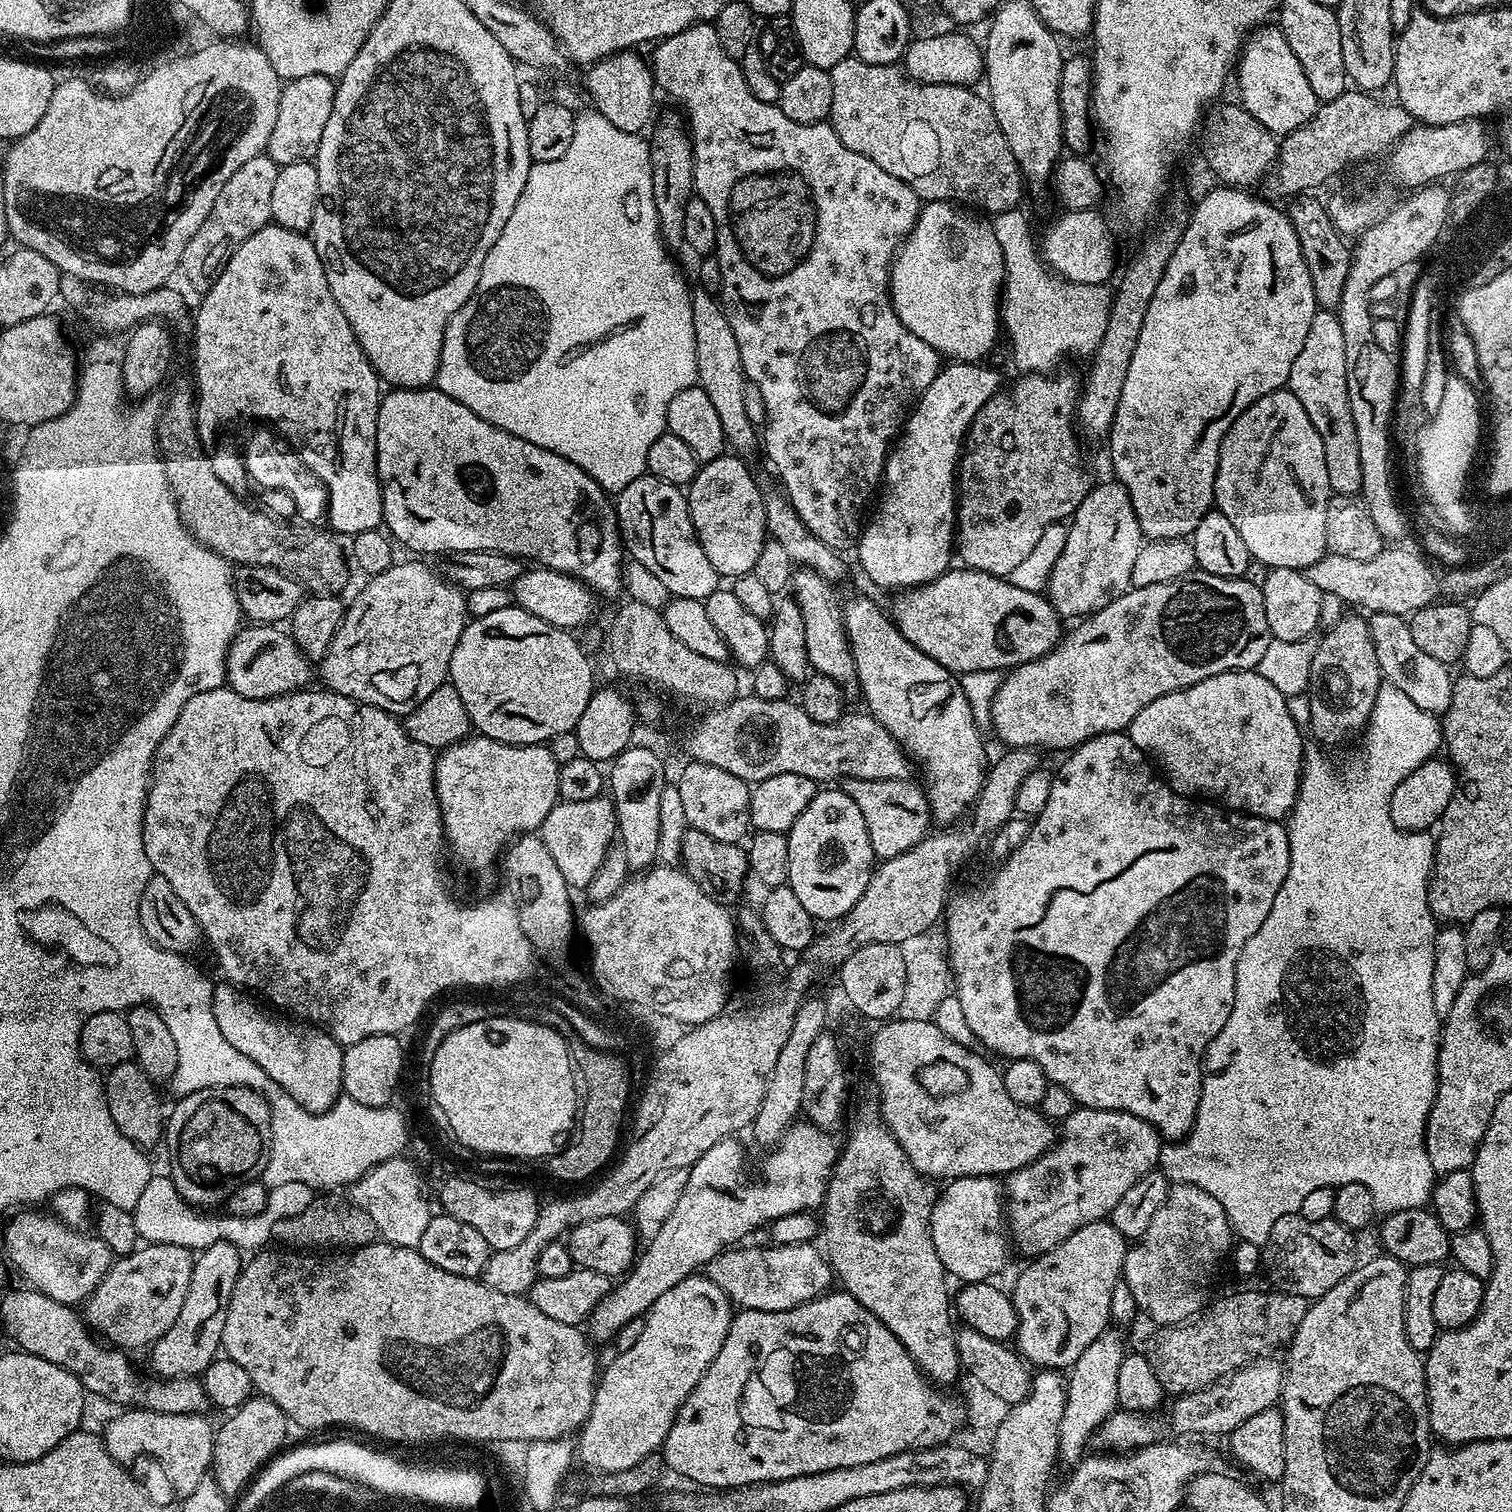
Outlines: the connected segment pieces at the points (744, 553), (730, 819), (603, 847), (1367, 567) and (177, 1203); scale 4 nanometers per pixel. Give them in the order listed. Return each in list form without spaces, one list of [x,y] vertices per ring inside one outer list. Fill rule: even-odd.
[[[725,454],[714,458],[708,464],[700,464],[696,477],[687,485],[688,509],[694,522],[694,530],[702,550],[706,550],[706,558],[710,558],[710,566],[722,578],[745,576],[752,571],[758,553],[762,551],[764,541],[768,536],[766,526],[766,510],[764,509],[764,492],[756,485],[752,472],[736,454]]]
[[[688,762],[680,772],[678,787],[686,809],[686,818],[691,827],[702,830],[702,834],[710,834],[710,838],[718,838],[722,842],[731,844],[743,841],[749,835],[748,781],[734,778],[734,774],[726,774],[726,770],[718,770],[718,766]]]
[[[604,794],[586,802],[558,802],[540,823],[538,835],[546,842],[546,850],[550,850],[558,870],[562,870],[562,878],[573,889],[583,889],[594,878],[617,839],[616,808]]]
[[[1408,542],[1399,546],[1386,546],[1374,558],[1346,558],[1346,554],[1328,552],[1306,571],[1310,582],[1320,592],[1332,592],[1345,605],[1357,604],[1365,613],[1385,612],[1407,617],[1422,606],[1437,603],[1442,592],[1438,572],[1431,568],[1428,556],[1419,547],[1411,548]],[[1401,547],[1401,548],[1400,548]],[[1437,595],[1437,596],[1436,596]]]
[[[153,1174],[138,1198],[138,1206],[134,1206],[131,1214],[139,1239],[150,1244],[169,1244],[199,1250],[225,1240],[245,1253],[252,1254],[263,1249],[267,1245],[264,1243],[272,1240],[274,1222],[302,1214],[315,1199],[315,1189],[306,1186],[304,1182],[289,1182],[288,1185],[268,1189],[266,1206],[253,1216],[228,1216],[224,1220],[211,1220],[208,1216],[199,1216],[196,1213],[199,1211],[181,1198],[171,1175]]]

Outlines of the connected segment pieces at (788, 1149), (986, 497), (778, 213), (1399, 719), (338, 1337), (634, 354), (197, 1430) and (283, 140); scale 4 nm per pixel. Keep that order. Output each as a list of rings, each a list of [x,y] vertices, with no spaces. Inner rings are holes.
[[[794,1122],[790,1127],[785,1128],[778,1147],[772,1150],[777,1152],[769,1154],[760,1176],[748,1176],[747,1170],[744,1169],[744,1152],[740,1149],[736,1138],[729,1138],[710,1146],[710,1150],[706,1150],[706,1154],[702,1154],[702,1158],[698,1158],[698,1162],[694,1162],[691,1168],[687,1169],[684,1189],[674,1203],[670,1218],[662,1222],[662,1230],[658,1230],[658,1234],[654,1234],[654,1238],[647,1241],[648,1249],[645,1252],[643,1249],[637,1255],[636,1263],[620,1282],[624,1284],[618,1285],[617,1288],[615,1285],[592,1311],[590,1336],[593,1341],[611,1341],[621,1328],[643,1317],[648,1307],[659,1296],[666,1294],[670,1286],[678,1286],[678,1282],[682,1282],[687,1276],[699,1273],[715,1256],[725,1249],[739,1245],[743,1241],[740,1240],[743,1236],[750,1235],[755,1228],[762,1227],[767,1220],[784,1220],[795,1212],[808,1212],[811,1208],[819,1209],[823,1205],[832,1171],[836,1169],[838,1142],[836,1146],[836,1140],[832,1134],[814,1123],[800,1123]]]
[[[1024,374],[1020,381],[1012,388],[1009,396],[997,394],[992,396],[978,410],[978,414],[972,420],[972,425],[968,427],[968,433],[964,435],[964,446],[960,453],[960,463],[958,465],[958,556],[965,565],[979,572],[985,572],[991,576],[1011,577],[1016,567],[1021,564],[1029,555],[1030,550],[1038,543],[1038,538],[1046,530],[1046,526],[1059,524],[1067,521],[1078,510],[1082,498],[1091,492],[1094,487],[1094,479],[1090,473],[1084,469],[1084,460],[1080,457],[1080,440],[1076,437],[1078,424],[1076,421],[1076,401],[1080,399],[1082,391],[1078,380],[1072,376],[1060,376],[1055,380],[1052,374]]]
[[[715,23],[691,24],[686,30],[659,41],[653,48],[656,49],[652,52],[652,58],[650,56],[650,67],[655,87],[661,93],[664,91],[674,103],[681,104],[676,106],[682,109],[688,134],[692,137],[696,183],[694,192],[699,200],[710,206],[710,214],[714,214],[714,258],[720,267],[718,296],[723,303],[726,318],[734,329],[738,351],[742,354],[744,375],[747,380],[754,382],[754,386],[758,386],[758,390],[762,390],[762,398],[766,402],[768,418],[762,425],[762,452],[768,455],[769,462],[776,467],[776,472],[784,483],[782,491],[788,497],[788,503],[794,506],[798,518],[802,518],[809,534],[818,538],[818,542],[826,542],[826,546],[844,550],[847,544],[855,545],[859,541],[862,531],[860,511],[867,506],[872,495],[872,499],[877,495],[881,487],[888,453],[900,429],[904,427],[913,404],[920,399],[926,386],[934,382],[942,367],[942,357],[934,350],[934,346],[922,342],[918,334],[910,334],[910,330],[902,326],[890,295],[890,265],[897,248],[916,225],[922,201],[918,194],[914,194],[914,190],[910,190],[910,186],[906,186],[906,182],[894,178],[894,174],[886,174],[886,170],[870,162],[870,158],[854,154],[850,146],[842,146],[831,123],[794,122],[786,118],[784,111],[777,105],[758,102],[758,98],[750,94],[741,61],[730,58],[726,50],[722,50]]]
[[[1387,682],[1381,683],[1378,690],[1378,698],[1374,702],[1374,710],[1370,714],[1368,723],[1362,732],[1364,745],[1360,748],[1360,760],[1346,765],[1344,772],[1339,772],[1338,769],[1332,768],[1331,762],[1320,752],[1309,751],[1305,755],[1304,771],[1300,773],[1300,789],[1296,795],[1296,805],[1292,808],[1286,820],[1288,845],[1290,846],[1290,866],[1286,870],[1286,882],[1282,882],[1282,890],[1278,890],[1278,895],[1274,898],[1274,906],[1270,906],[1270,914],[1266,914],[1266,922],[1262,922],[1262,926],[1258,926],[1258,931],[1246,942],[1246,946],[1242,946],[1242,954],[1238,954],[1234,1006],[1230,1010],[1230,1018],[1226,1018],[1226,1026],[1222,1026],[1222,1030],[1218,1030],[1218,1034],[1212,1039],[1210,1046],[1204,1052],[1204,1081],[1200,1087],[1198,1114],[1196,1115],[1192,1131],[1184,1139],[1165,1143],[1160,1149],[1159,1171],[1163,1172],[1169,1181],[1180,1184],[1193,1184],[1202,1190],[1206,1190],[1206,1194],[1214,1194],[1214,1198],[1218,1198],[1218,1202],[1222,1202],[1222,1210],[1226,1210],[1228,1220],[1232,1223],[1233,1233],[1245,1244],[1258,1244],[1261,1246],[1265,1244],[1270,1238],[1270,1230],[1274,1226],[1274,1222],[1278,1222],[1278,1218],[1282,1218],[1291,1212],[1299,1213],[1302,1201],[1314,1190],[1322,1190],[1323,1188],[1335,1190],[1342,1184],[1358,1182],[1362,1186],[1366,1186],[1366,1190],[1370,1190],[1377,1209],[1384,1214],[1401,1212],[1411,1208],[1423,1208],[1432,1199],[1434,1173],[1430,1166],[1430,1158],[1426,1154],[1424,1131],[1426,1130],[1426,1122],[1432,1109],[1432,1103],[1436,1097],[1438,1050],[1440,1049],[1440,1034],[1442,1031],[1442,1013],[1434,1006],[1433,984],[1434,950],[1436,949],[1438,921],[1428,911],[1428,882],[1432,879],[1432,867],[1436,861],[1436,836],[1428,830],[1407,832],[1398,826],[1394,826],[1394,818],[1390,818],[1390,806],[1388,805],[1394,790],[1398,786],[1398,782],[1402,782],[1402,778],[1406,778],[1406,773],[1404,772],[1404,712],[1408,712],[1409,702],[1410,698],[1406,698],[1406,694],[1402,694],[1402,690],[1398,690],[1398,686]]]
[[[373,1242],[353,1248],[351,1250],[336,1250],[331,1254],[305,1254],[300,1250],[280,1250],[284,1252],[268,1252],[269,1250],[260,1250],[251,1257],[252,1260],[243,1265],[240,1269],[240,1276],[236,1279],[234,1294],[230,1298],[230,1306],[226,1310],[226,1326],[222,1326],[222,1338],[220,1346],[223,1355],[227,1359],[238,1362],[250,1374],[250,1382],[253,1389],[259,1395],[264,1396],[270,1402],[274,1402],[288,1417],[293,1425],[300,1428],[353,1428],[356,1432],[365,1432],[368,1436],[373,1436],[376,1440],[393,1440],[396,1444],[428,1444],[431,1440],[485,1440],[491,1442],[498,1439],[518,1439],[531,1442],[538,1439],[558,1439],[567,1437],[584,1427],[588,1421],[588,1415],[594,1402],[596,1393],[596,1381],[598,1379],[598,1367],[596,1368],[596,1356],[592,1353],[593,1345],[589,1337],[580,1333],[581,1329],[574,1324],[563,1324],[554,1322],[554,1318],[542,1314],[538,1306],[534,1306],[527,1296],[515,1296],[514,1294],[498,1294],[498,1290],[490,1290],[490,1286],[484,1284],[483,1279],[473,1278],[471,1276],[459,1276],[444,1272],[438,1266],[434,1266],[424,1257],[419,1250],[414,1248],[403,1248],[383,1242]]]
[[[595,110],[577,111],[576,121],[574,122],[574,138],[570,142],[566,154],[562,154],[562,158],[558,158],[554,162],[533,164],[530,174],[526,178],[526,190],[522,190],[522,194],[518,198],[518,206],[514,206],[514,214],[510,214],[510,218],[506,218],[506,226],[502,226],[502,234],[498,234],[498,242],[494,242],[494,246],[490,246],[490,254],[486,254],[486,262],[482,262],[482,270],[474,294],[470,294],[466,306],[462,306],[462,310],[458,310],[454,314],[454,318],[450,318],[450,322],[444,331],[444,341],[440,351],[440,365],[436,371],[434,381],[435,387],[439,388],[441,392],[450,394],[450,398],[454,398],[454,402],[462,402],[462,406],[466,406],[466,410],[474,410],[474,414],[478,414],[478,418],[482,418],[518,438],[526,438],[526,442],[534,442],[534,446],[542,446],[542,450],[550,450],[562,458],[574,462],[574,466],[586,470],[586,474],[590,474],[590,478],[594,478],[594,482],[598,482],[598,486],[603,488],[605,492],[615,494],[626,490],[626,486],[630,486],[630,482],[634,482],[634,478],[645,475],[646,454],[650,454],[650,446],[654,446],[654,442],[658,442],[658,438],[668,426],[666,410],[670,406],[670,398],[674,398],[674,394],[678,394],[678,390],[686,390],[696,384],[694,314],[690,314],[692,293],[690,284],[684,281],[684,276],[680,273],[679,266],[668,255],[670,255],[669,249],[660,236],[658,210],[654,210],[654,186],[652,185],[649,141],[640,134],[623,133],[622,130],[618,130],[618,127],[612,126],[600,112]]]
[[[137,1407],[121,1412],[124,1413],[114,1417],[108,1429],[102,1432],[104,1445],[110,1455],[125,1466],[131,1465],[131,1460],[138,1459],[140,1455],[153,1456],[164,1467],[168,1484],[177,1492],[177,1497],[192,1494],[212,1466],[214,1424],[207,1420],[209,1417],[198,1412],[166,1414]]]
[[[310,74],[306,78],[287,81],[280,89],[278,118],[274,121],[274,130],[270,133],[270,142],[266,155],[275,164],[286,165],[290,162],[312,160],[322,142],[322,130],[330,119],[330,110],[334,106],[334,94],[337,81],[331,76]]]

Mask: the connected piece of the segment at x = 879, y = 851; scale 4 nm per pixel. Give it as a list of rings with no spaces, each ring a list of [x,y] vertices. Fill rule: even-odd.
[[[847,778],[842,791],[851,798],[866,822],[866,834],[870,834],[873,853],[880,860],[889,860],[914,846],[929,835],[930,813],[928,797],[919,783],[907,780],[863,780]]]

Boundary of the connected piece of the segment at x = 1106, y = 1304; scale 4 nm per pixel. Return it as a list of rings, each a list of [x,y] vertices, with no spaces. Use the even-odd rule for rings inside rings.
[[[1107,1219],[1095,1220],[1082,1230],[1074,1230],[1070,1238],[1066,1238],[1049,1252],[1035,1257],[1020,1272],[1016,1285],[1010,1288],[1012,1305],[1018,1314],[1018,1326],[1014,1337],[1015,1347],[1021,1357],[1029,1365],[1040,1370],[1068,1370],[1072,1363],[1080,1357],[1082,1350],[1098,1338],[1110,1324],[1110,1297],[1114,1294],[1114,1286],[1121,1283],[1124,1275],[1124,1259],[1130,1247],[1118,1230]]]

